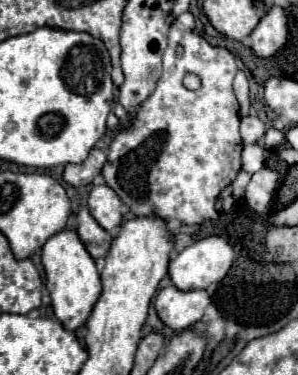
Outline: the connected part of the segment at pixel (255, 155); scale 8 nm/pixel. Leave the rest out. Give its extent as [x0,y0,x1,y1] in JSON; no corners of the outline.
[241,143,271,173]

